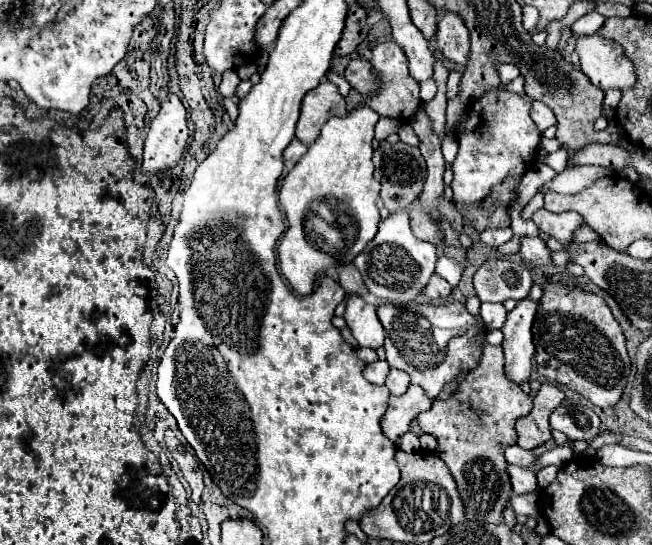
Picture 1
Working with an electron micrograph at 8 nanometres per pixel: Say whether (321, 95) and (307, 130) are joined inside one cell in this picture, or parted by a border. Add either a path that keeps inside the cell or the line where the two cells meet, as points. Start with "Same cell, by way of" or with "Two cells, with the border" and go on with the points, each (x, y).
Same cell, by way of (309, 113)

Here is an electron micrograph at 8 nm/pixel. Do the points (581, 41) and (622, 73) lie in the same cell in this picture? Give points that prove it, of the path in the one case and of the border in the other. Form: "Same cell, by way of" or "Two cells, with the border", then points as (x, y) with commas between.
Same cell, by way of (599, 64)

